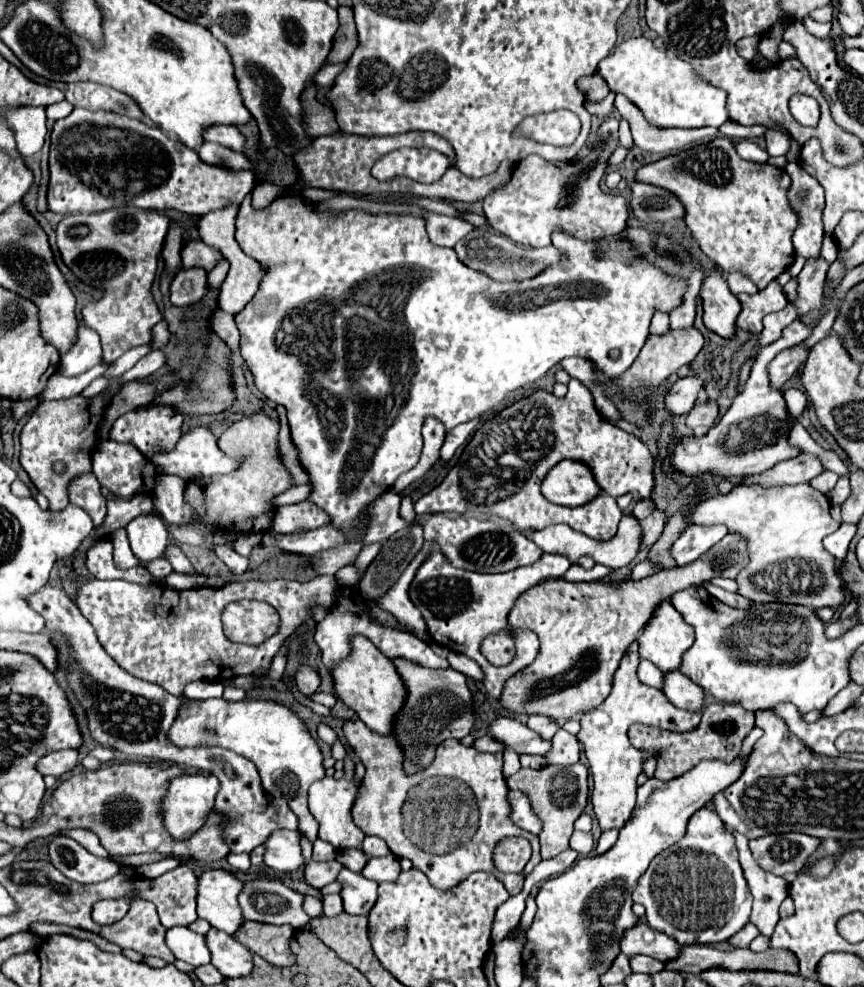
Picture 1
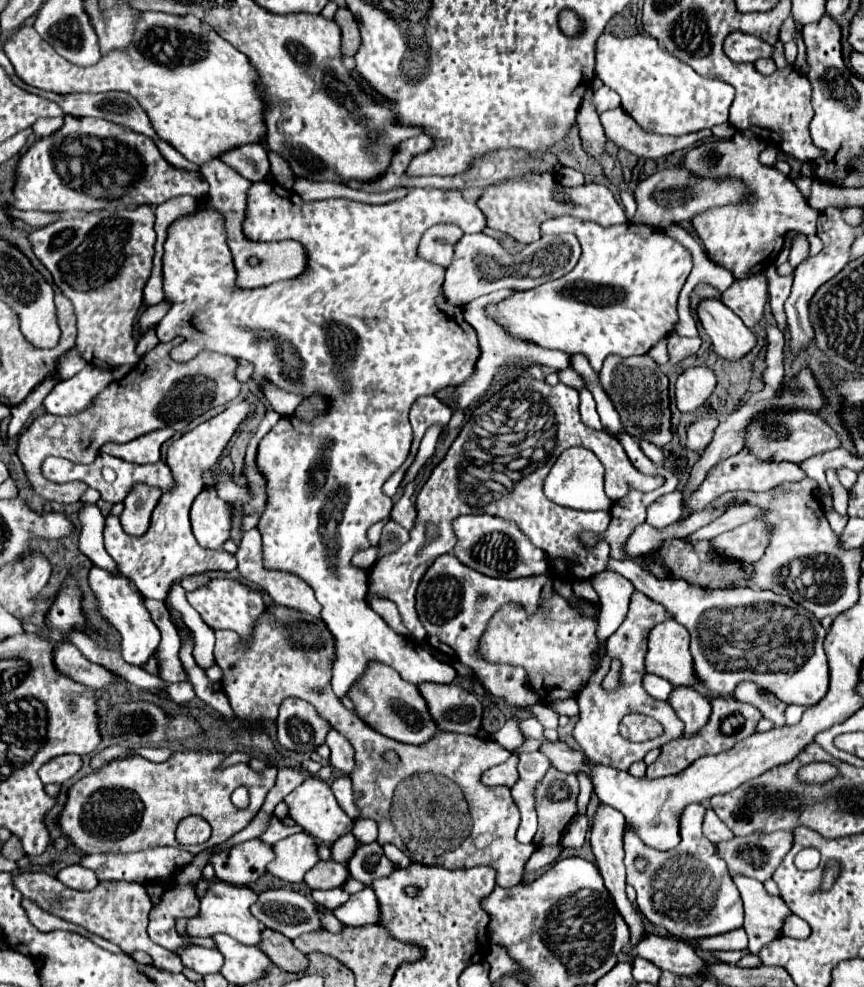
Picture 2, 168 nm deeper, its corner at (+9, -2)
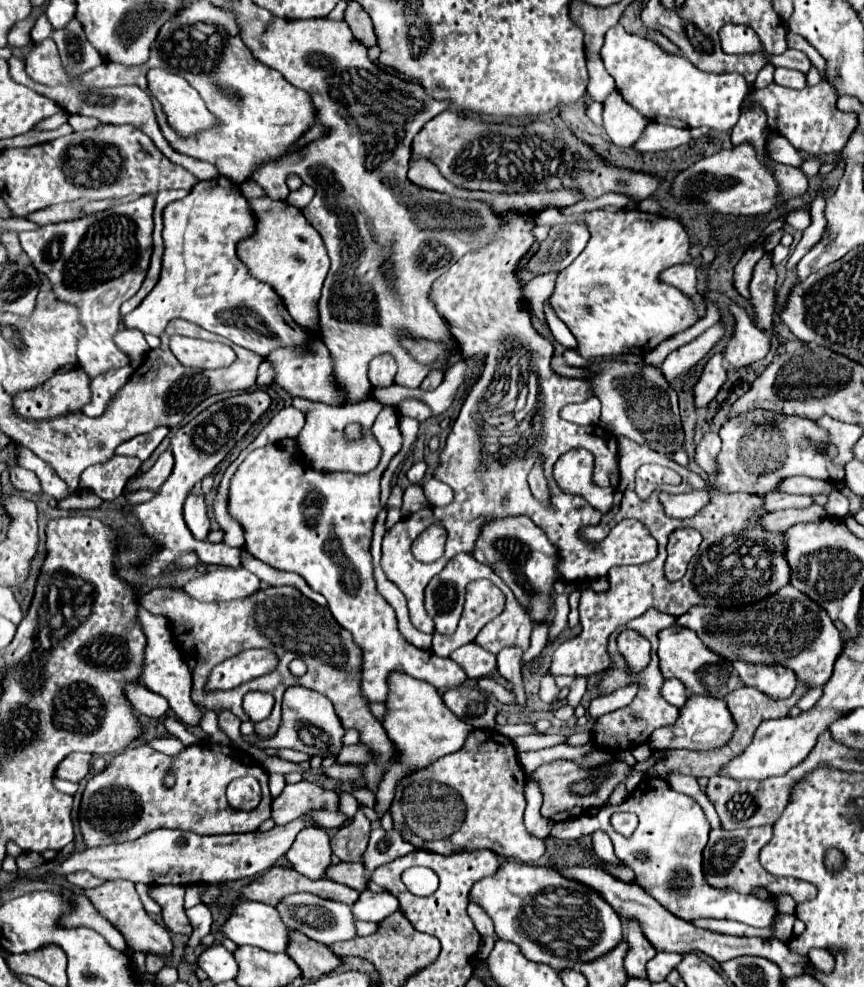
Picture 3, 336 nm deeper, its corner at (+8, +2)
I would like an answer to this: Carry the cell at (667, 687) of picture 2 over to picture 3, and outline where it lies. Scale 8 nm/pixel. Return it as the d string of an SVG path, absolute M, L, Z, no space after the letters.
M670 678L670 680L666 680L664 686L662 686L662 698L664 698L666 702L682 708L684 702L686 702L686 698L688 698L688 690L684 688L684 684L682 684L680 680L676 680L676 678L672 680L672 678Z

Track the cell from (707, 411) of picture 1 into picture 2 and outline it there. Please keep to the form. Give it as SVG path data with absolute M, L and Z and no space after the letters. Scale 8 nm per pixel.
M703 418L703 420L697 420L695 424L691 424L687 430L687 448L701 454L709 446L717 424L719 422L715 418Z

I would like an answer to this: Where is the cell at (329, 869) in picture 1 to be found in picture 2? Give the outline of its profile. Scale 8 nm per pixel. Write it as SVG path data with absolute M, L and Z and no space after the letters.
M335 860L329 862L319 862L315 868L311 868L305 874L305 884L309 888L335 888L337 884L343 886L349 878L349 870L345 864L339 864Z

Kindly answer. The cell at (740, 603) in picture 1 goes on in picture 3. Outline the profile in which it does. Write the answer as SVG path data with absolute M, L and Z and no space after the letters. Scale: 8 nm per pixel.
M772 492L762 496L762 508L766 512L772 510L786 510L786 508L806 508L812 504L812 496L790 496L790 494L782 494L782 492Z

